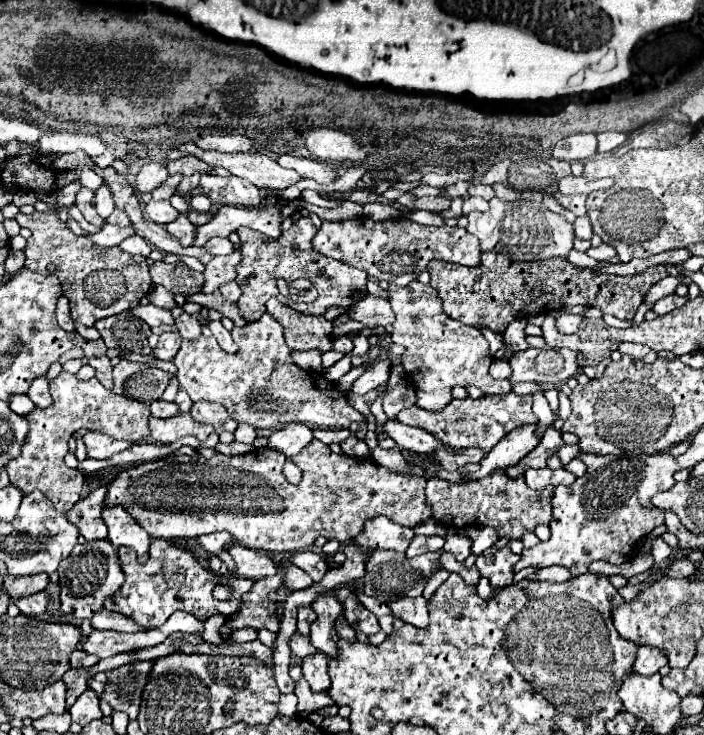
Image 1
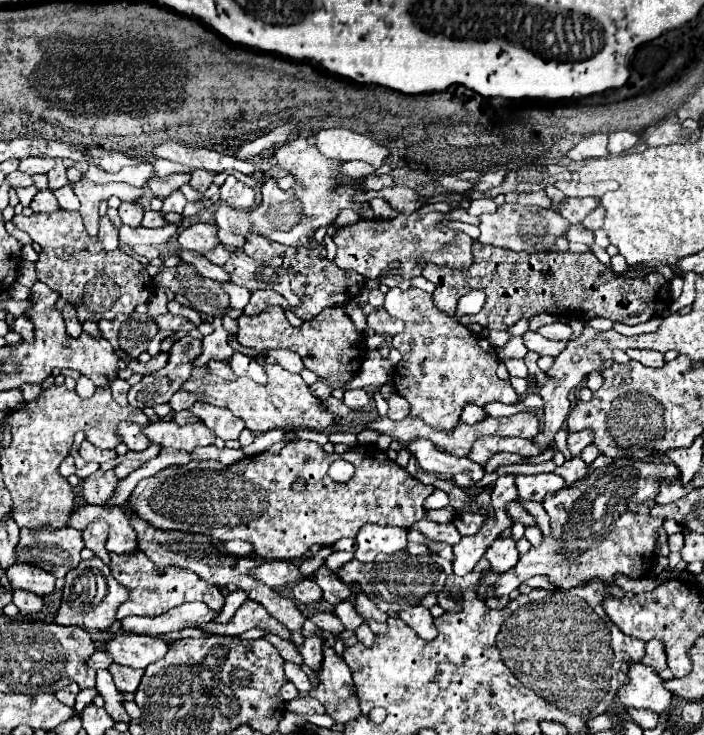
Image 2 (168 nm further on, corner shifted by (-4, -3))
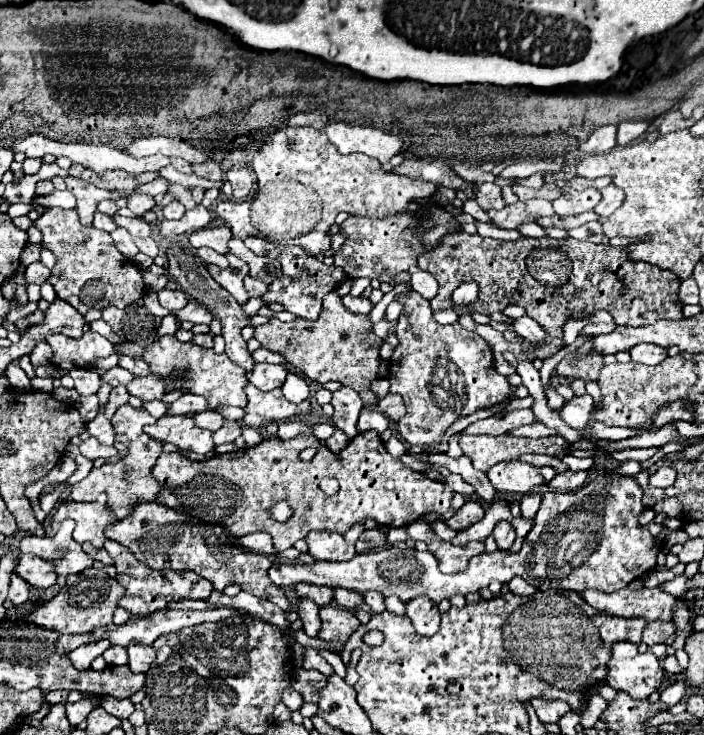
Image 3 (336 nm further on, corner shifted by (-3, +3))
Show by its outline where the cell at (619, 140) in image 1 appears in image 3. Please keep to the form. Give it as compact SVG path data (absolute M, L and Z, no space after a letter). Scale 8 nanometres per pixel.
M622 122L618 126L618 144L626 146L630 142L634 142L636 138L640 138L648 128L648 122Z

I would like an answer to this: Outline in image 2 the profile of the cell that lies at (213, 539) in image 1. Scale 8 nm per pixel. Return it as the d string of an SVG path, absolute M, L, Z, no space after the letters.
M231 540L231 542L225 542L225 552L231 556L249 556L253 552L253 546L249 542Z

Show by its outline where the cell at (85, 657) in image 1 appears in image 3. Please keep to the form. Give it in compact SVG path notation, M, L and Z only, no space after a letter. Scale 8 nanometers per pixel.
M112 646L104 652L104 660L108 662L108 666L122 666L128 664L128 656L126 656L126 648L124 646Z

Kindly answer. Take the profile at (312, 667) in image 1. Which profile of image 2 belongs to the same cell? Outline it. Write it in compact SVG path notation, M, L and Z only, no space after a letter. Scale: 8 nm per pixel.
M307 636L303 646L299 648L305 664L313 670L315 676L319 676L321 670L321 662L323 662L323 638L319 636Z

